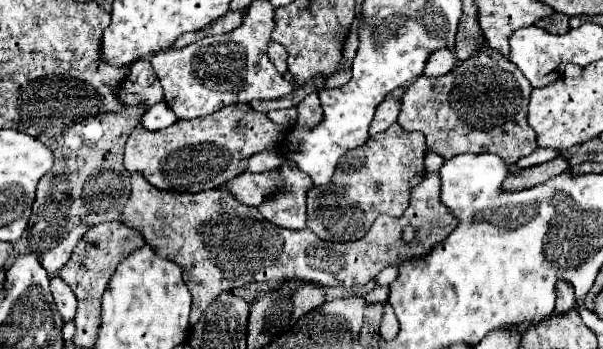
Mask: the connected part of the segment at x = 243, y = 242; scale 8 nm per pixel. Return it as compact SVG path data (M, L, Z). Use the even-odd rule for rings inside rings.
M131 173L131 187L131 197L123 209L121 221L137 229L159 255L181 265L183 281L193 295L191 325L199 321L201 313L221 295L221 291L231 291L249 281L267 281L269 277L281 281L287 277L315 281L325 287L365 285L389 265L425 257L457 227L457 217L453 217L439 199L439 173L427 173L413 189L413 201L401 219L381 215L363 239L349 243L321 241L311 229L291 231L277 227L265 221L257 207L235 201L225 187L205 193L161 191L149 185L141 173ZM407 225L415 229L415 239L411 243L401 239L401 231Z

